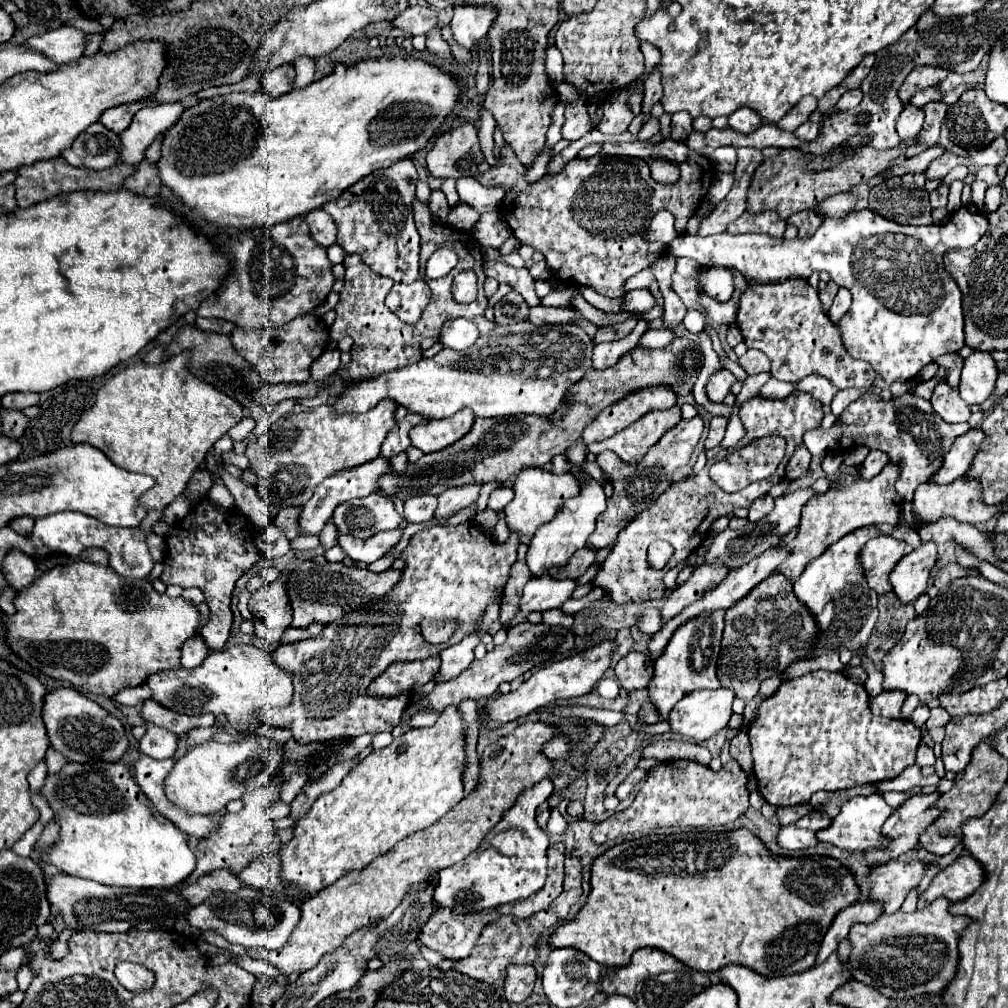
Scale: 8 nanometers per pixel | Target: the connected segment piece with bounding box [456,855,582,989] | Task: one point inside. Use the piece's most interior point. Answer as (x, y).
(502, 943)

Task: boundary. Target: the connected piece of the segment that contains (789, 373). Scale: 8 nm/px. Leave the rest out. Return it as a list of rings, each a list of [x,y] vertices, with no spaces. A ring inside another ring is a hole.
[[[784,279],[780,283],[748,283],[742,297],[736,323],[748,347],[760,349],[772,363],[772,377],[798,383],[808,375],[822,375],[838,389],[870,387],[876,373],[868,363],[852,359],[844,351],[838,329],[822,313],[818,291],[806,279]]]

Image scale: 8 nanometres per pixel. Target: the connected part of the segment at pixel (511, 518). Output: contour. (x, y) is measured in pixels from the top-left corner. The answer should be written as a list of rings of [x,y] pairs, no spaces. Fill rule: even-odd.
[[[532,467],[532,469],[524,469],[524,471],[518,473],[518,477],[514,481],[514,493],[516,493],[514,499],[504,507],[506,523],[508,523],[510,531],[518,531],[522,535],[522,543],[530,543],[536,529],[542,523],[552,521],[566,499],[576,497],[580,493],[580,485],[578,485],[578,479],[572,473],[556,475],[548,469]]]

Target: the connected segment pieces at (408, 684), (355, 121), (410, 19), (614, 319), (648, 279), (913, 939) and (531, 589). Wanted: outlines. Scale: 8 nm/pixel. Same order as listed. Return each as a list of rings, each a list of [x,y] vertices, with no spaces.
[[[439,655],[424,661],[406,661],[406,663],[392,663],[380,677],[376,677],[370,687],[368,695],[376,697],[396,697],[400,691],[412,691],[416,687],[426,685],[432,675],[440,667]]]
[[[376,59],[376,61],[362,61],[354,67],[342,67],[338,65],[336,71],[332,71],[322,81],[314,81],[302,89],[292,89],[286,95],[280,95],[276,99],[270,99],[264,91],[256,93],[230,93],[220,95],[212,99],[200,101],[196,107],[190,107],[182,113],[178,123],[172,127],[172,131],[166,131],[162,141],[162,157],[158,161],[158,177],[160,181],[192,211],[200,214],[204,219],[218,225],[218,227],[236,227],[236,229],[252,229],[252,227],[274,227],[276,223],[286,223],[288,219],[294,219],[296,215],[306,215],[308,211],[320,209],[324,203],[338,199],[352,183],[360,181],[362,177],[370,175],[376,169],[390,167],[392,163],[410,157],[414,151],[422,149],[428,139],[438,131],[444,117],[452,113],[452,107],[456,103],[456,97],[460,93],[458,83],[444,71],[428,65],[420,59]]]
[[[408,7],[394,19],[394,27],[412,35],[426,35],[438,25],[438,15],[430,7]]]
[[[574,295],[574,297],[572,297],[571,307],[574,307],[580,311],[580,313],[585,316],[587,320],[599,327],[618,324],[630,317],[639,317],[640,315],[635,315],[627,311],[619,312],[616,314],[606,313],[590,305],[581,295]]]
[[[644,269],[644,271],[636,273],[632,279],[626,281],[626,285],[624,285],[624,293],[626,293],[626,291],[632,291],[632,289],[636,289],[636,287],[650,287],[652,281],[656,281],[656,277],[652,275],[650,269]]]
[[[940,897],[926,909],[918,909],[914,913],[904,913],[904,911],[898,911],[894,915],[884,913],[872,923],[854,925],[848,935],[852,941],[852,953],[848,959],[854,967],[856,979],[874,989],[880,989],[880,993],[890,999],[914,997],[920,993],[942,993],[958,971],[960,935],[962,935],[962,931],[966,931],[968,923],[972,923],[972,919],[968,919],[968,917],[952,915],[950,905],[952,903],[948,899]]]
[[[530,579],[520,601],[520,615],[512,623],[524,621],[530,611],[548,611],[562,607],[562,603],[572,597],[576,587],[578,579]]]

